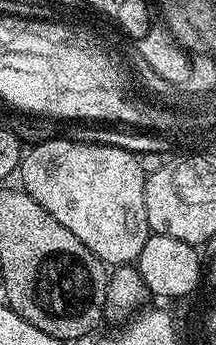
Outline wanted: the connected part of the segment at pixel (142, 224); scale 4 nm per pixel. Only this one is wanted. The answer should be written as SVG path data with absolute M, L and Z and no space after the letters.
M54 138L40 146L30 147L22 155L17 171L22 189L27 191L45 212L58 220L99 257L100 262L111 268L118 268L134 263L141 256L141 248L145 248L145 240L151 229L145 216L145 184L147 174L138 162L136 155L130 150L99 146L96 142L76 142L69 138Z

